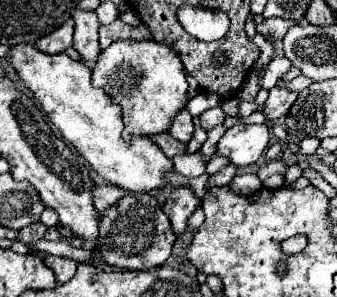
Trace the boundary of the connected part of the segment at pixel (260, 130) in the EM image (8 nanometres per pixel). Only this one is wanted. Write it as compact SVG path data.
M235 124L227 128L215 146L217 156L227 156L237 166L251 166L259 160L269 144L269 128L265 124Z

